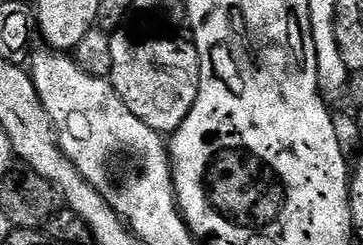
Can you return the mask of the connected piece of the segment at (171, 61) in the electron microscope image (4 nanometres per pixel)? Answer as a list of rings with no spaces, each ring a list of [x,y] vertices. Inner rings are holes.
[[[118,29],[109,36],[109,40],[111,41],[111,73],[109,74],[109,82],[113,84],[113,88],[115,89],[115,93],[117,96],[123,101],[123,105],[127,105],[127,109],[131,109],[131,113],[135,113],[135,117],[139,117],[139,121],[143,121],[143,125],[151,125],[151,129],[155,129],[156,131],[162,132],[162,133],[172,133],[177,130],[178,127],[180,127],[181,122],[185,120],[187,117],[187,113],[191,113],[191,109],[195,105],[195,101],[197,100],[197,94],[199,93],[199,81],[201,80],[201,58],[199,57],[199,53],[197,52],[197,46],[192,43],[192,45],[183,45],[183,43],[153,43],[153,45],[147,45],[147,51],[137,51],[137,47],[131,47],[129,45],[129,38],[127,38],[127,33],[124,29]],[[191,46],[191,67],[183,67],[183,59],[189,59],[189,57],[185,57],[183,55],[183,49],[187,51],[187,47]]]

